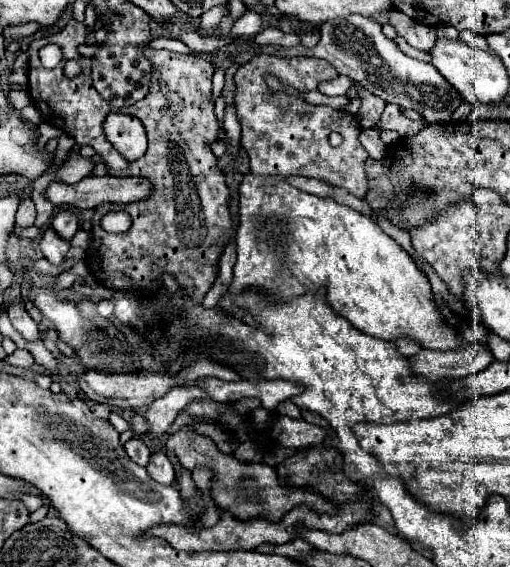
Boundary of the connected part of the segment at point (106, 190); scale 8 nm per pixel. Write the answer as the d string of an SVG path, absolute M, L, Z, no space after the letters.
M88 176L76 184L64 184L52 180L44 196L54 206L74 206L74 208L96 208L104 202L130 204L148 196L150 184L146 188L144 178L114 178L114 176Z

